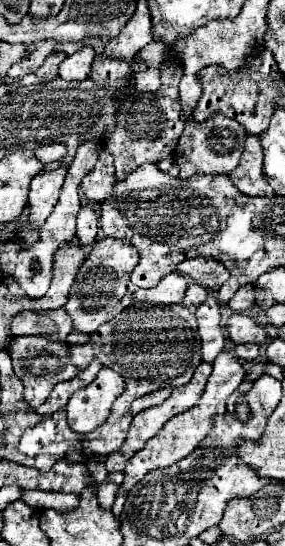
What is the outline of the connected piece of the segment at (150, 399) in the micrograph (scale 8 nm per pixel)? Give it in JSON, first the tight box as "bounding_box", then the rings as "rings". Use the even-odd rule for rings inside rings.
{"bounding_box":[130,388,170,414],"rings":[[[164,388],[164,390],[156,390],[156,392],[152,392],[152,394],[146,394],[146,396],[142,396],[142,398],[136,398],[136,400],[132,402],[130,412],[132,412],[132,414],[138,414],[140,410],[146,410],[146,408],[150,408],[150,406],[156,406],[156,404],[164,402],[164,400],[168,398],[168,394],[170,394],[170,388]]]}

